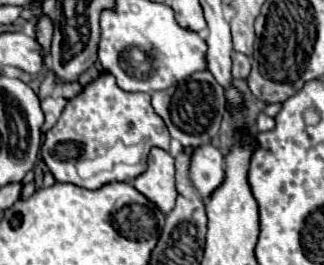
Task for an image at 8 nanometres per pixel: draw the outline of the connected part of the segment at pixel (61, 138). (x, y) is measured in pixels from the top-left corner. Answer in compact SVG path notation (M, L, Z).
M102 73L96 81L88 83L78 97L66 103L58 123L44 135L44 163L56 181L74 183L84 189L98 189L108 183L100 179L94 181L90 177L112 171L116 165L140 165L143 173L152 147L170 149L168 129L150 109L148 93L128 93L118 87L114 75Z

